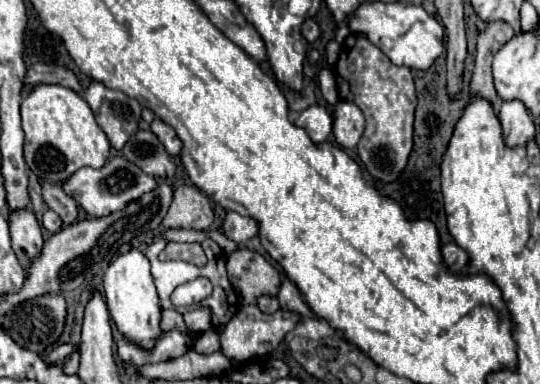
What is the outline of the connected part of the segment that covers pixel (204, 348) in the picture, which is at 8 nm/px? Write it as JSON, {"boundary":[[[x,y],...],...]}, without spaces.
{"boundary":[[[206,330],[200,334],[200,338],[194,344],[194,350],[198,354],[212,354],[220,350],[220,334],[216,330]]]}

